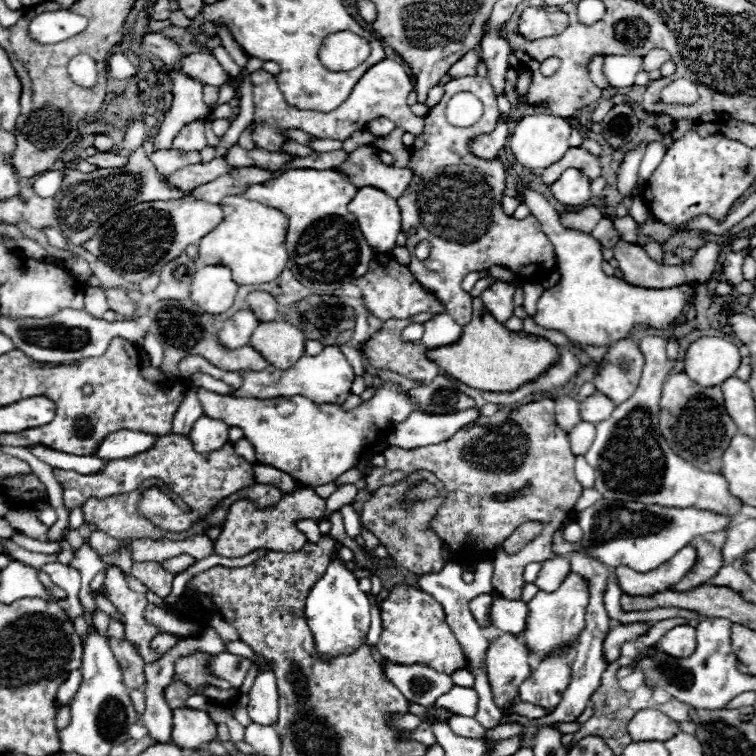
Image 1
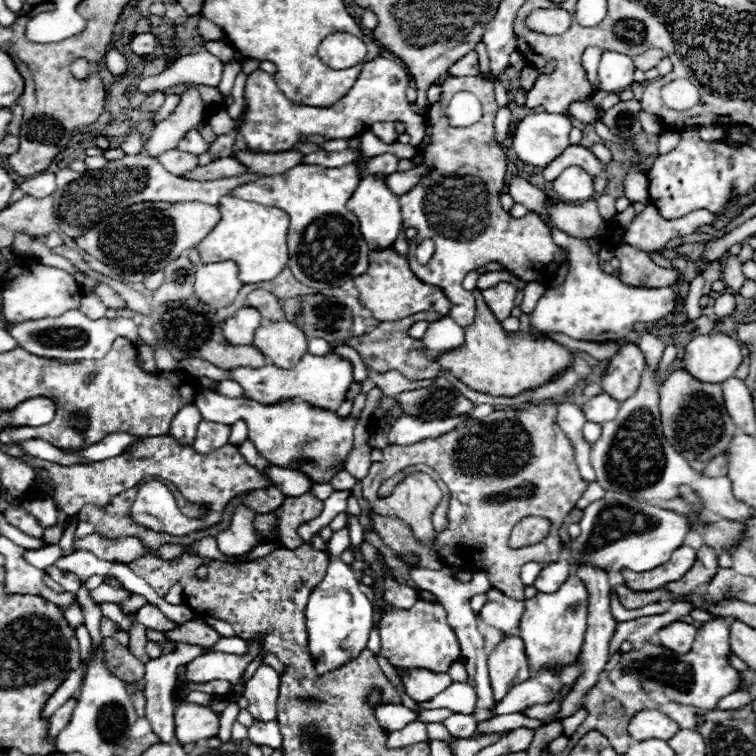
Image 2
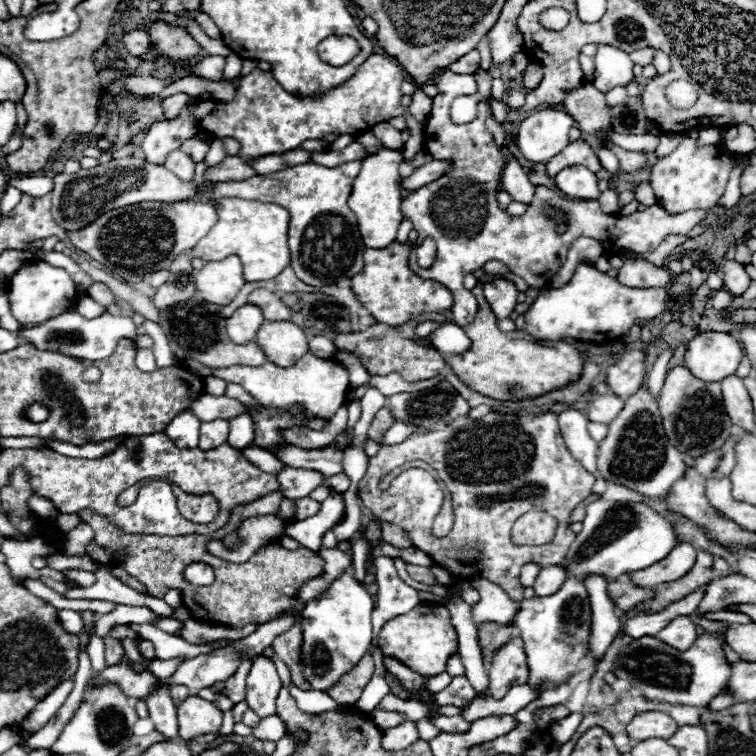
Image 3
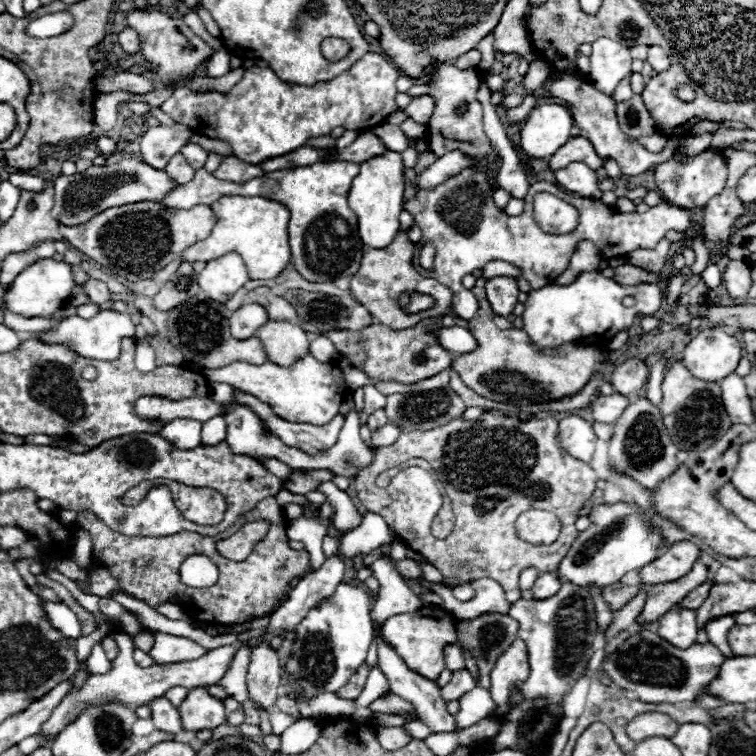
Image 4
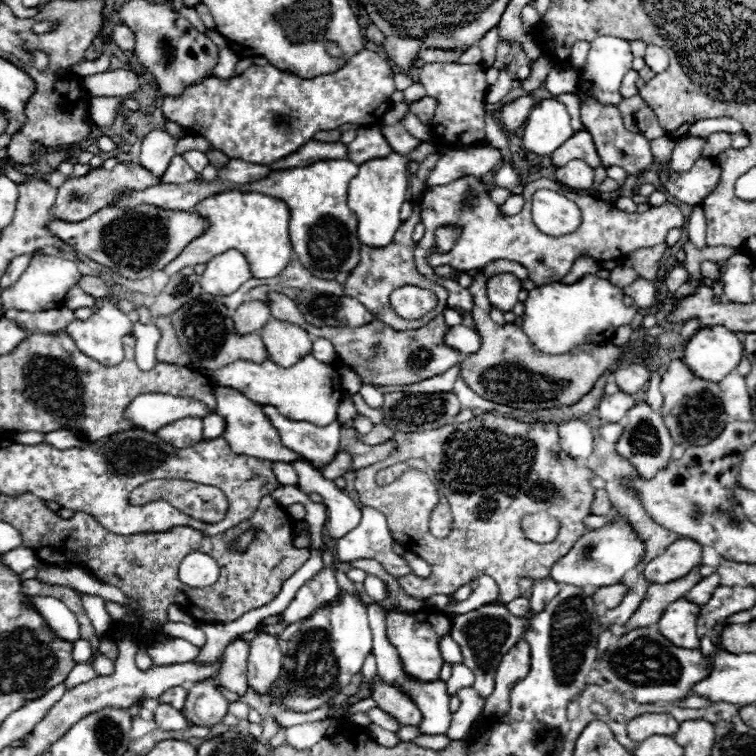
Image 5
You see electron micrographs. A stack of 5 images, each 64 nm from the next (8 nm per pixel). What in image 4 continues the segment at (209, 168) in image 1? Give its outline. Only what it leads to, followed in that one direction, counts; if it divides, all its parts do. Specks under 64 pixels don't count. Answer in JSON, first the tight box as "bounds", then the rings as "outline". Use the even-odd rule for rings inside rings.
{"bounds":[212,156,264,182],"outline":[[[226,156],[222,164],[212,172],[212,176],[216,176],[218,180],[244,182],[256,176],[264,176],[264,172],[256,164],[244,164],[244,160],[236,160],[236,156]]]}

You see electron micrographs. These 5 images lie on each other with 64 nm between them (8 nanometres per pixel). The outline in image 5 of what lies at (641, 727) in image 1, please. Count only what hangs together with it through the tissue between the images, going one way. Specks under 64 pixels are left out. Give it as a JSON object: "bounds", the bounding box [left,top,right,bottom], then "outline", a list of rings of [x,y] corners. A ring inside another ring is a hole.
{"bounds":[626,714,680,742],"outline":[[[640,714],[628,722],[626,730],[634,742],[642,742],[654,734],[672,736],[678,726],[680,722],[676,722],[670,714]]]}

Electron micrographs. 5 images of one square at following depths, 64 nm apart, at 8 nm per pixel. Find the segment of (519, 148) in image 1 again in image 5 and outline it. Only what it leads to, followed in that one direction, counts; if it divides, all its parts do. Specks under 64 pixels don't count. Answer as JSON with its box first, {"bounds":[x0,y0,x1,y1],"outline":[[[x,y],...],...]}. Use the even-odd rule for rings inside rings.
{"bounds":[522,100,572,156],"outline":[[[542,100],[532,108],[522,128],[522,144],[538,156],[552,156],[572,134],[566,106],[558,100]]]}

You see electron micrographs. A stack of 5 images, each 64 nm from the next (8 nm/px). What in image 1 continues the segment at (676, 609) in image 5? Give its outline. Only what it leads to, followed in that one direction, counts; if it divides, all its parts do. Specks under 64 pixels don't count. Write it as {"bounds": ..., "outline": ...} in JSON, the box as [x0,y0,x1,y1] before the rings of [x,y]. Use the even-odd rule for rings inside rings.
{"bounds":[658,626,696,656],"outline":[[[676,626],[670,632],[662,636],[658,642],[658,648],[662,652],[668,652],[670,656],[692,656],[696,648],[696,628],[692,626]]]}

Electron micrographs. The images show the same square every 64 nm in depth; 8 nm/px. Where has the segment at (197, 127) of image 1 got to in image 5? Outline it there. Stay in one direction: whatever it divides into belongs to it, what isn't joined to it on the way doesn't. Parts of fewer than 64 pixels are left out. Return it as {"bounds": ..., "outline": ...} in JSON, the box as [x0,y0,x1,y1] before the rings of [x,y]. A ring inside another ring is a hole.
{"bounds":[182,150,208,172],"outline":[[[188,150],[188,152],[184,152],[182,154],[184,156],[184,160],[190,164],[190,168],[194,170],[194,172],[202,172],[204,170],[204,166],[208,164],[208,156],[204,154],[204,152],[200,152],[200,150]]]}

